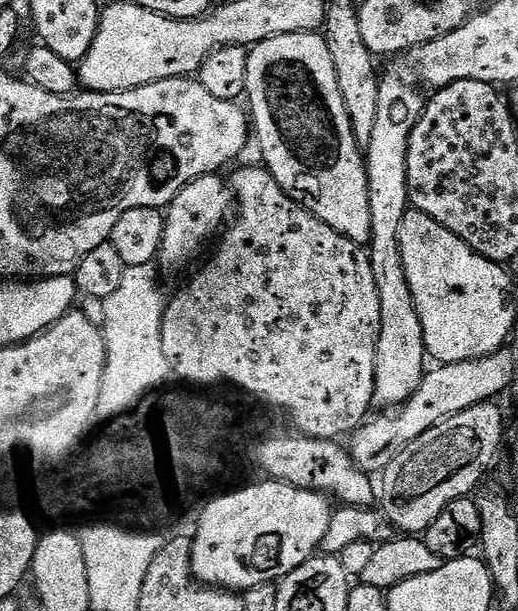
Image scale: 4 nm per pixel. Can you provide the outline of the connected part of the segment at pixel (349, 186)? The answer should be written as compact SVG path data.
M302 31L288 35L274 35L254 44L247 51L246 98L251 98L249 119L253 124L253 139L259 142L263 154L262 166L281 185L293 201L314 213L325 225L337 229L349 241L360 245L371 242L369 217L369 181L364 152L355 140L353 125L345 109L345 97L337 85L337 69L329 57L329 45L322 34Z

